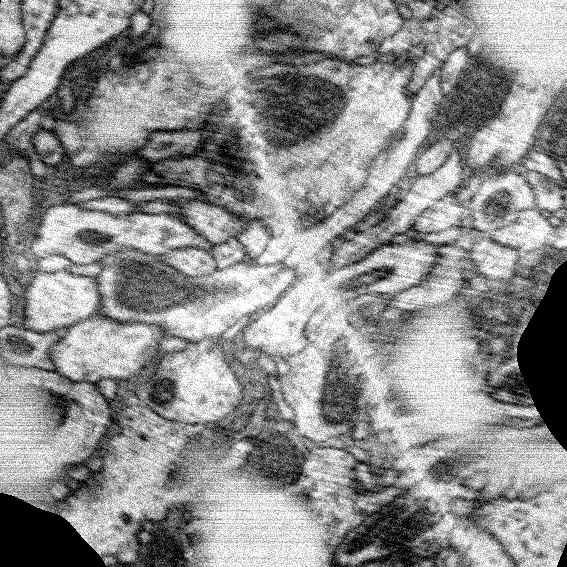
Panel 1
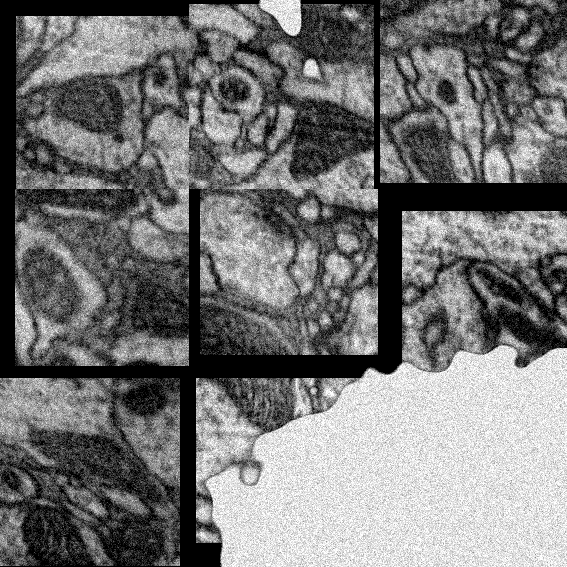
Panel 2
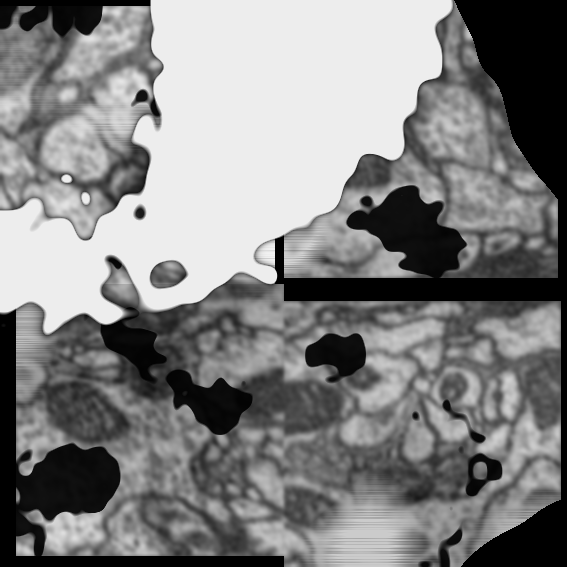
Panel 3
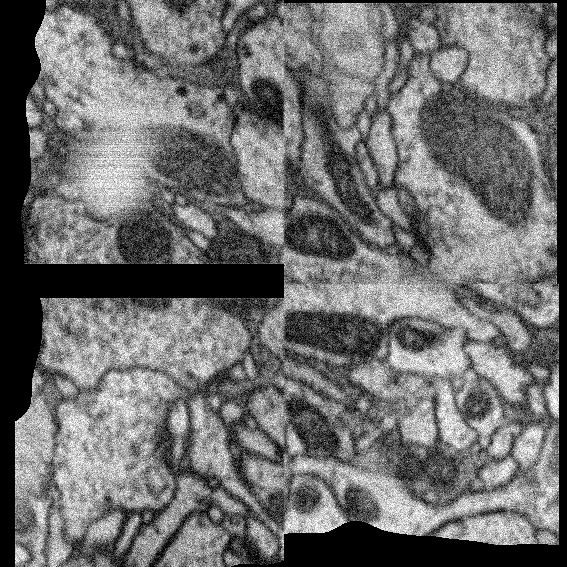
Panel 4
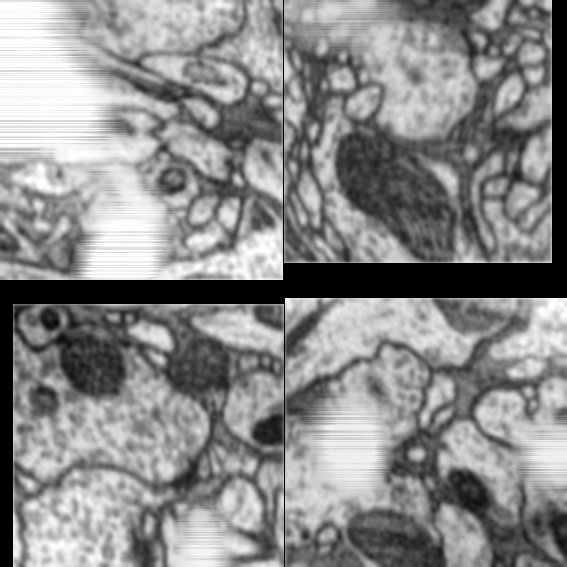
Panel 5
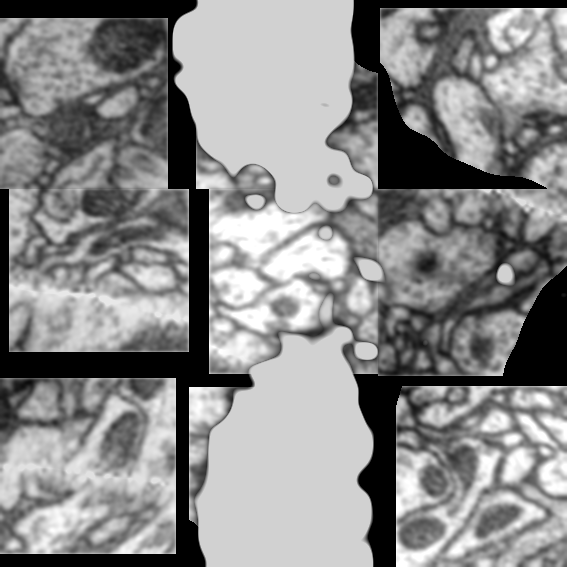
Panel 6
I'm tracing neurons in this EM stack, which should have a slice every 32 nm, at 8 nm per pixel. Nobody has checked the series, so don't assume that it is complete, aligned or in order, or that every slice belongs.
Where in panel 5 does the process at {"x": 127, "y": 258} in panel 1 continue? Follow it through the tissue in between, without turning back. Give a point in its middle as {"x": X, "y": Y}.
{"x": 549, "y": 514}

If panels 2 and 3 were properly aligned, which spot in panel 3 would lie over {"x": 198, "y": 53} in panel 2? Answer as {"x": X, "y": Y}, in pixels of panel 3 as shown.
{"x": 407, "y": 376}

